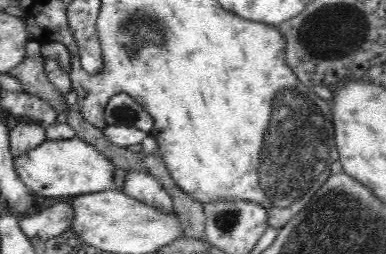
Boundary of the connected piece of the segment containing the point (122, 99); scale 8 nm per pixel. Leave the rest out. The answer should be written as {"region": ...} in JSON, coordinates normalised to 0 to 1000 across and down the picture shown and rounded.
{"region":[[[316,362],[295,370],[272,429],[277,492],[321,488],[373,520],[399,504],[399,465],[339,370]]]}

